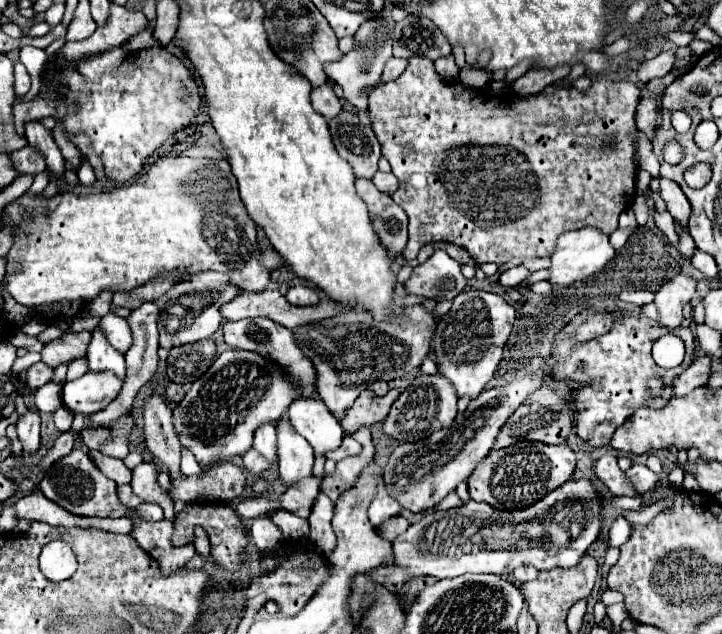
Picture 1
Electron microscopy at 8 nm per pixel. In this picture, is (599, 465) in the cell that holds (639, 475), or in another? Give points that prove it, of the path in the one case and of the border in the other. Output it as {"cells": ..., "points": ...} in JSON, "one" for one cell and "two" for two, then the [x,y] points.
{"cells":"two","points":[[626,472],[627,479],[629,480],[631,487],[634,488],[634,490],[640,496]]}

